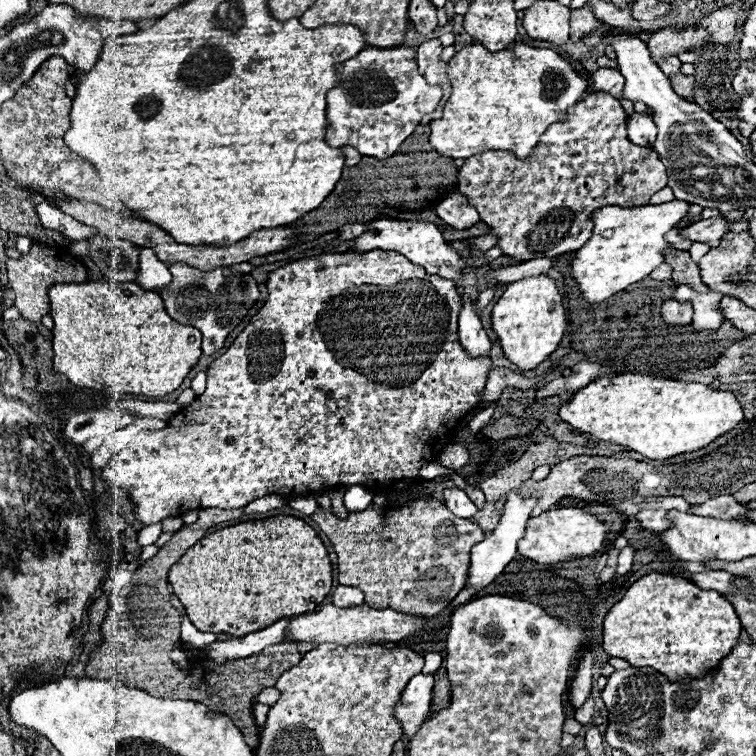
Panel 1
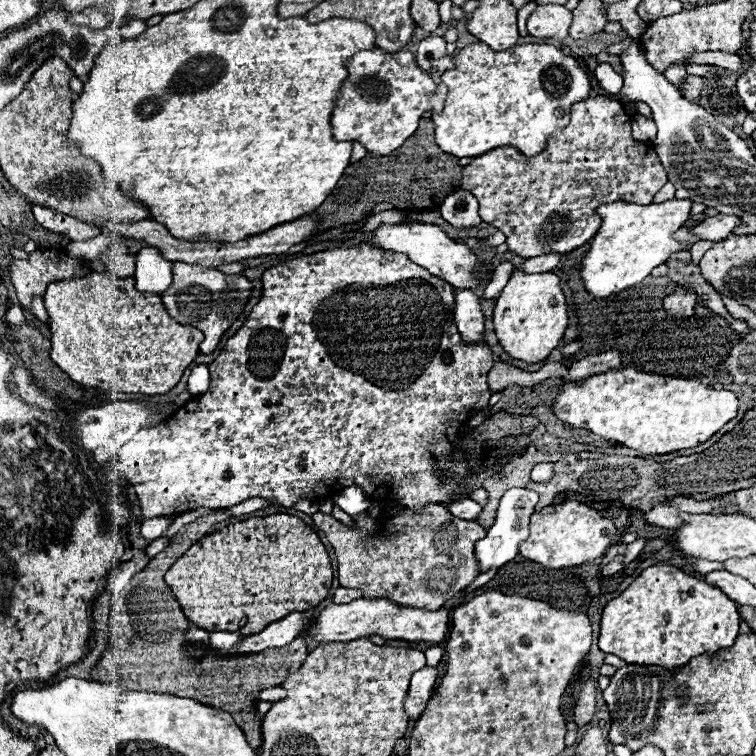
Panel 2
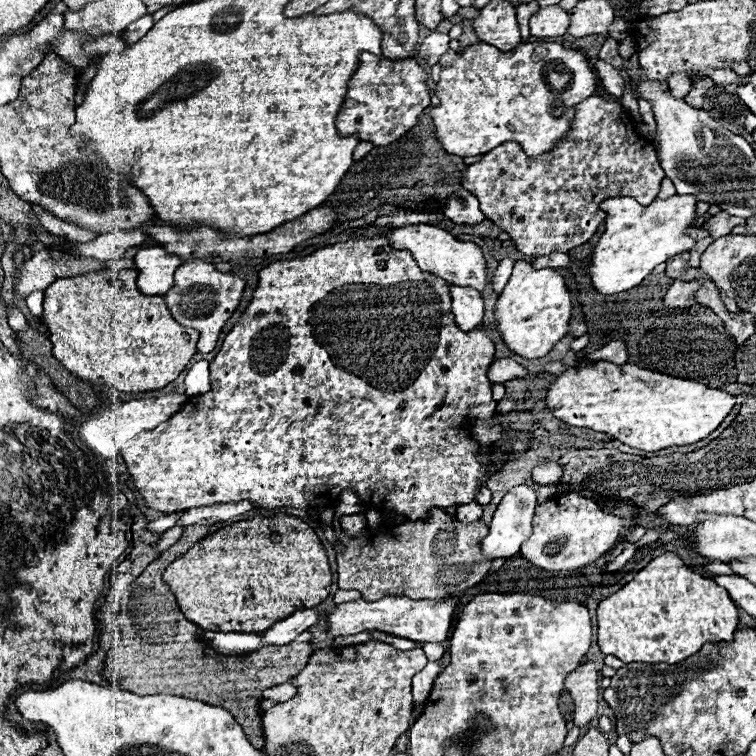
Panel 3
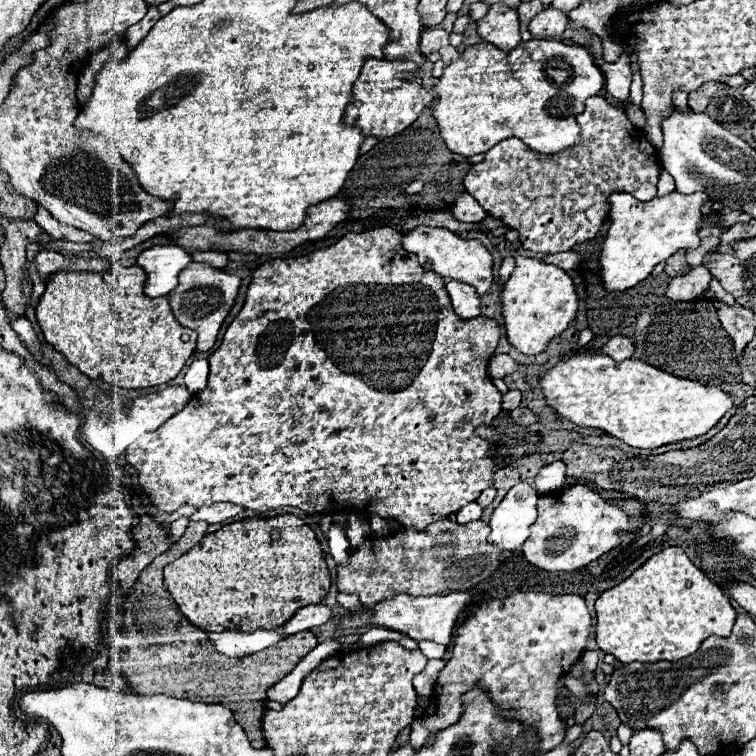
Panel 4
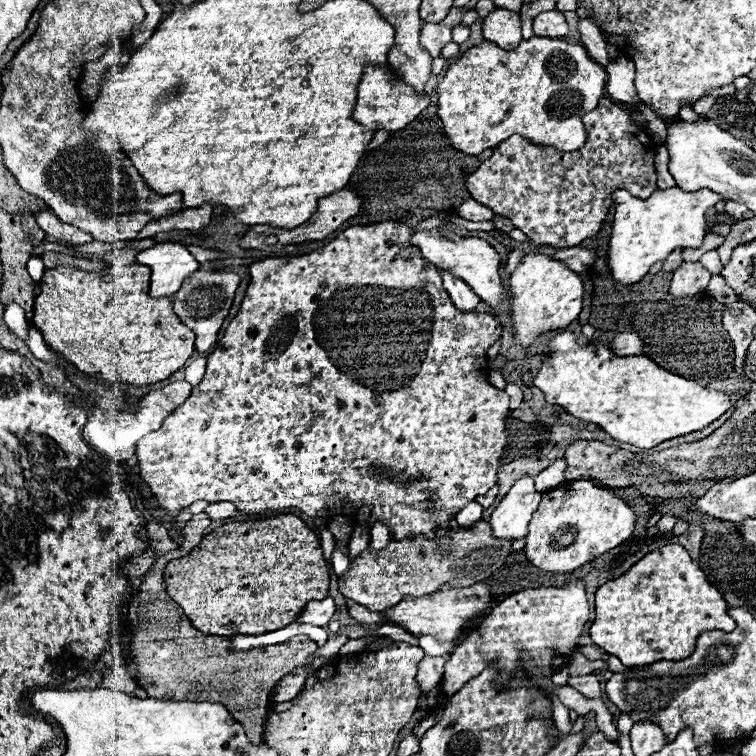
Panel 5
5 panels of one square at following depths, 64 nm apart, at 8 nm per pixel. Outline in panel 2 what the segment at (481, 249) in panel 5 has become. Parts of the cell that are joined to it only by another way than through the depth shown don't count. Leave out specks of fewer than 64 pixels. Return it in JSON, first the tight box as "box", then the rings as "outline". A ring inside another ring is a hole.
{"box":[366,222,478,288],"outline":[[[410,222],[410,224],[382,224],[378,226],[370,238],[366,238],[370,246],[380,246],[384,250],[392,252],[402,252],[408,254],[408,258],[426,268],[430,274],[450,282],[454,288],[474,288],[478,284],[474,270],[478,268],[474,252],[466,244],[458,244],[446,236],[436,224],[420,224],[420,222]]]}

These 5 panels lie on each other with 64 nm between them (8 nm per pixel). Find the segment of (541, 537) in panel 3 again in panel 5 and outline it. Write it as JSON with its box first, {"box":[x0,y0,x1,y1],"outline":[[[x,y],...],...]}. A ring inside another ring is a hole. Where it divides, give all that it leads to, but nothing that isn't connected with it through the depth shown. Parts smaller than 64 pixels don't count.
{"box":[524,480,636,574],"outline":[[[592,480],[566,482],[560,488],[542,494],[542,502],[530,522],[524,552],[540,570],[558,574],[572,572],[628,540],[634,532],[634,520],[636,514],[632,508],[608,488],[596,486]]]}

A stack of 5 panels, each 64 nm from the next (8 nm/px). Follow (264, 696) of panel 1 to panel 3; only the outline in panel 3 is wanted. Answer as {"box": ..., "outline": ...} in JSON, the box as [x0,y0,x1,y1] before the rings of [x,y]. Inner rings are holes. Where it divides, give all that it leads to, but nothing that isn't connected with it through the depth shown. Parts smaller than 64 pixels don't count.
{"box":[262,682,294,702],"outline":[[[290,682],[272,686],[272,688],[268,688],[268,690],[262,692],[264,700],[274,700],[274,702],[284,702],[284,700],[288,700],[292,696],[294,696],[294,684],[290,684]]]}

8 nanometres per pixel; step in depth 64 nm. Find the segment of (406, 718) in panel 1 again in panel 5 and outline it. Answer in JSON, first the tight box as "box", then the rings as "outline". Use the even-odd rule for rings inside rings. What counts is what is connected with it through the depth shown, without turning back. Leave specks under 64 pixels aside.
{"box":[416,654,448,694],"outline":[[[448,654],[432,658],[432,656],[424,656],[424,660],[420,662],[420,670],[416,676],[416,682],[420,686],[420,690],[426,694],[430,692],[440,680],[442,680],[442,672],[444,672],[444,664],[448,660]]]}

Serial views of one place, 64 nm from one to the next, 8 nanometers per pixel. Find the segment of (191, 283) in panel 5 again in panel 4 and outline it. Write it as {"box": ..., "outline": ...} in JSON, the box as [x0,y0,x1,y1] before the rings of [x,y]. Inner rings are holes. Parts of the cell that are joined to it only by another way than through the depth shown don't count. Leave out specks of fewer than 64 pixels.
{"box":[168,262,242,352],"outline":[[[192,262],[192,264],[188,264],[188,268],[184,268],[180,272],[178,286],[170,292],[168,298],[170,298],[170,306],[172,306],[176,320],[182,326],[198,332],[198,344],[196,344],[198,352],[208,352],[214,346],[220,326],[234,306],[240,282],[242,280],[238,276],[226,274],[218,268],[212,268],[212,266],[200,264],[200,262]]]}

